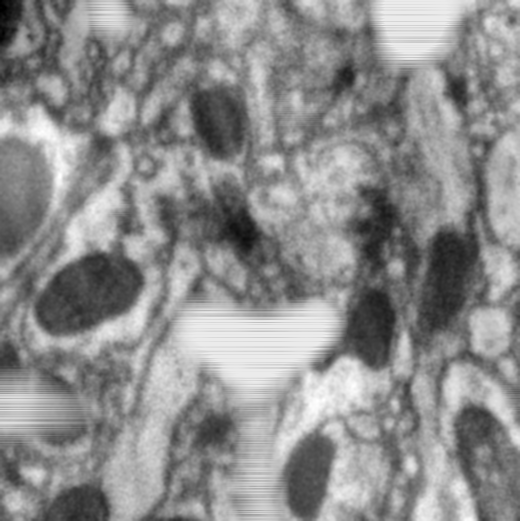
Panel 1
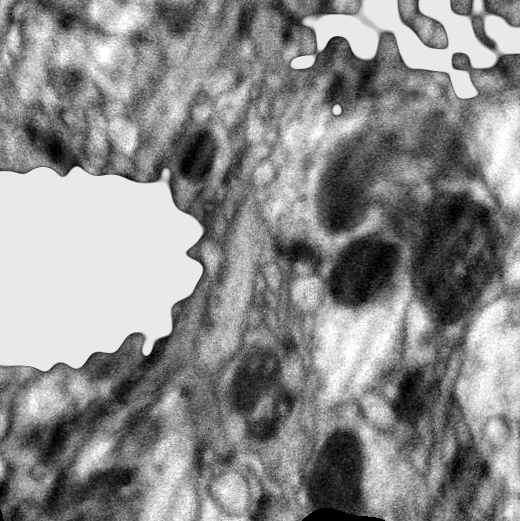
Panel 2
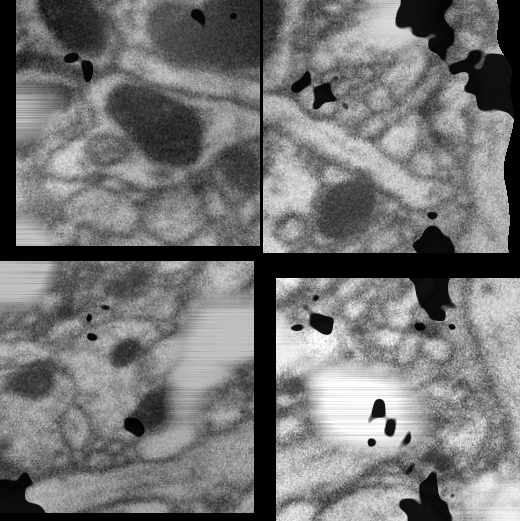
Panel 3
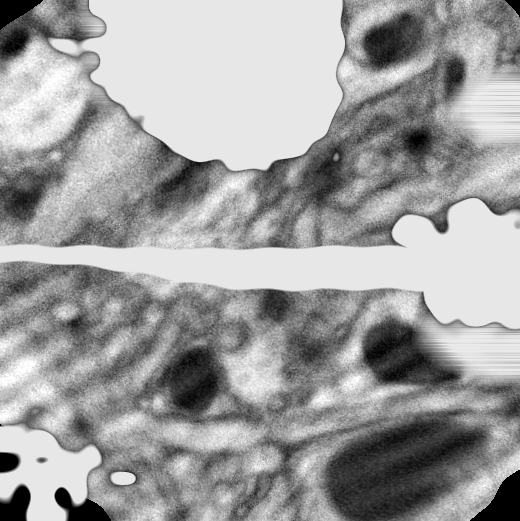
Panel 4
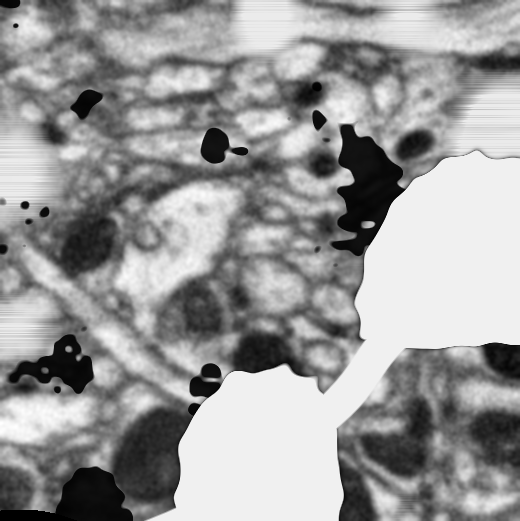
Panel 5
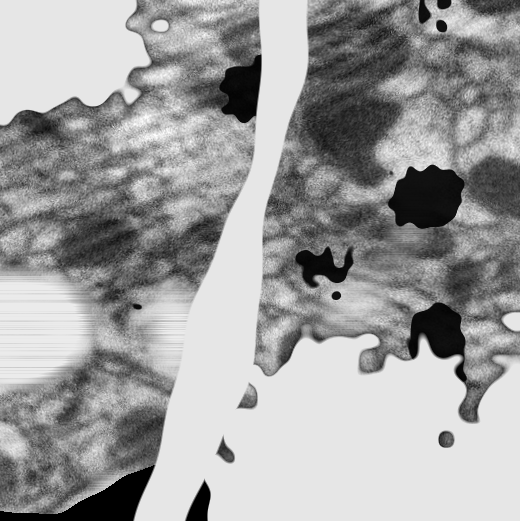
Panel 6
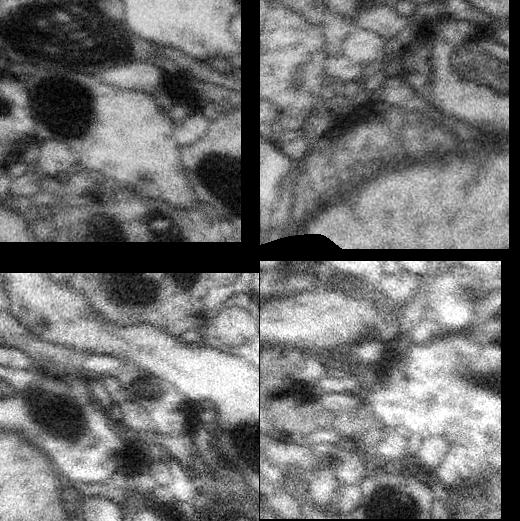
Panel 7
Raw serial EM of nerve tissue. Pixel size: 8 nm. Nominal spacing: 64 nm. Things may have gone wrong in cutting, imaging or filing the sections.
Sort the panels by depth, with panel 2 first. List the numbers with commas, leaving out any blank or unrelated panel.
2, 7, 6, 1, 4, 3, 5

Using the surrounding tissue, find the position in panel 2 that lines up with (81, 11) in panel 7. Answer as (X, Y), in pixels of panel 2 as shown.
(485, 259)

